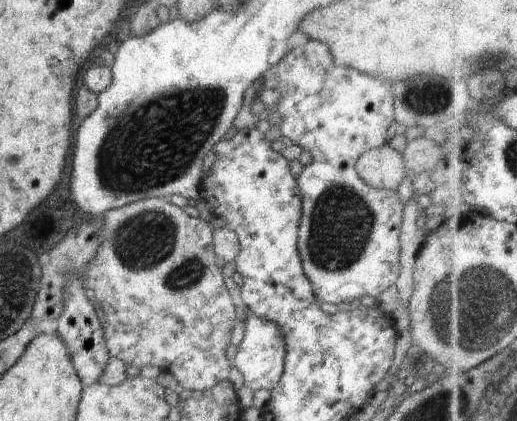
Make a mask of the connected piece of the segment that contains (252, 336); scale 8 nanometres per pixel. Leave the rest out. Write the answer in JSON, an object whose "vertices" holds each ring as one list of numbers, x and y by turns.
{"vertices":[[248,311,247,319,244,322,245,336,237,347,232,366,238,368,238,371,244,376,245,385,252,391,260,391,260,389,272,391,283,374,286,353,284,336,275,323,256,317,251,311]]}

